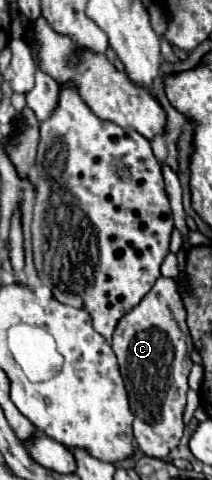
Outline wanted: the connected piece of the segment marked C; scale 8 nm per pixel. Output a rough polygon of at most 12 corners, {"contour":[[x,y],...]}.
{"contour":[[174,278],[112,336],[152,458],[178,446],[194,342]]}

